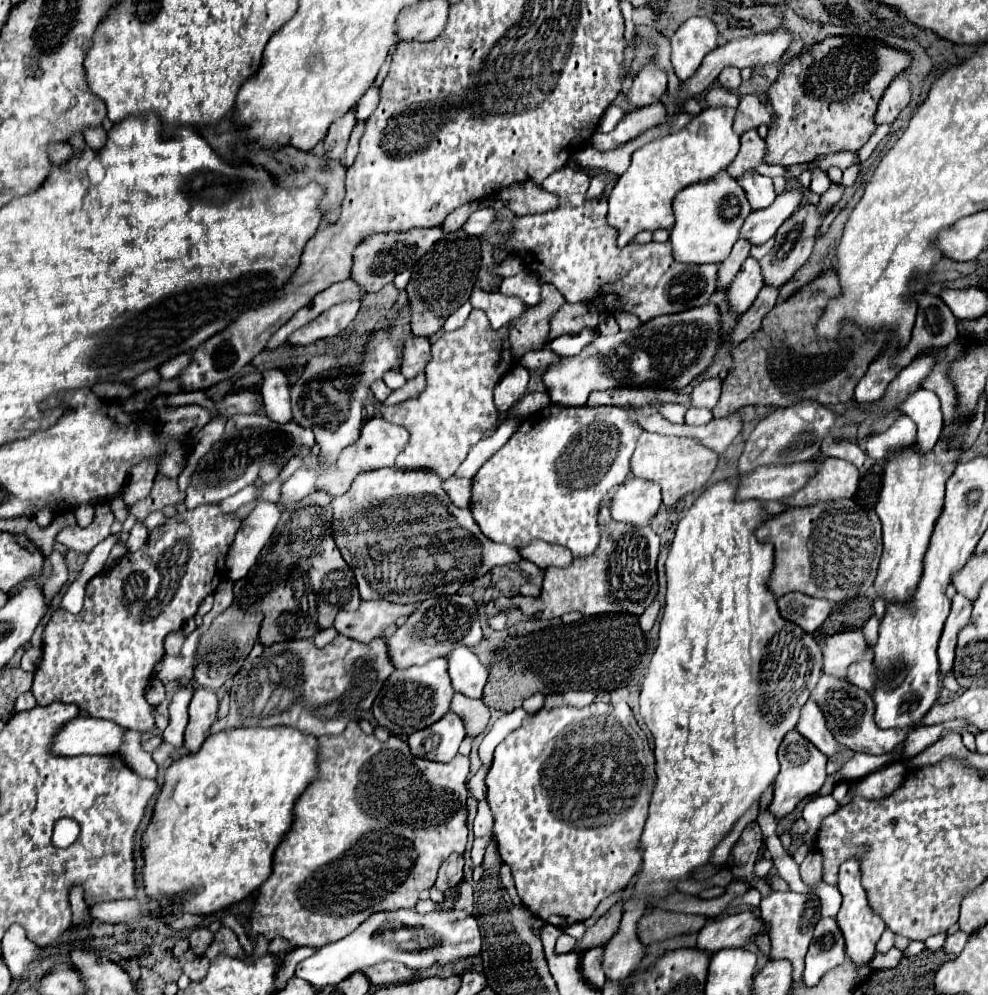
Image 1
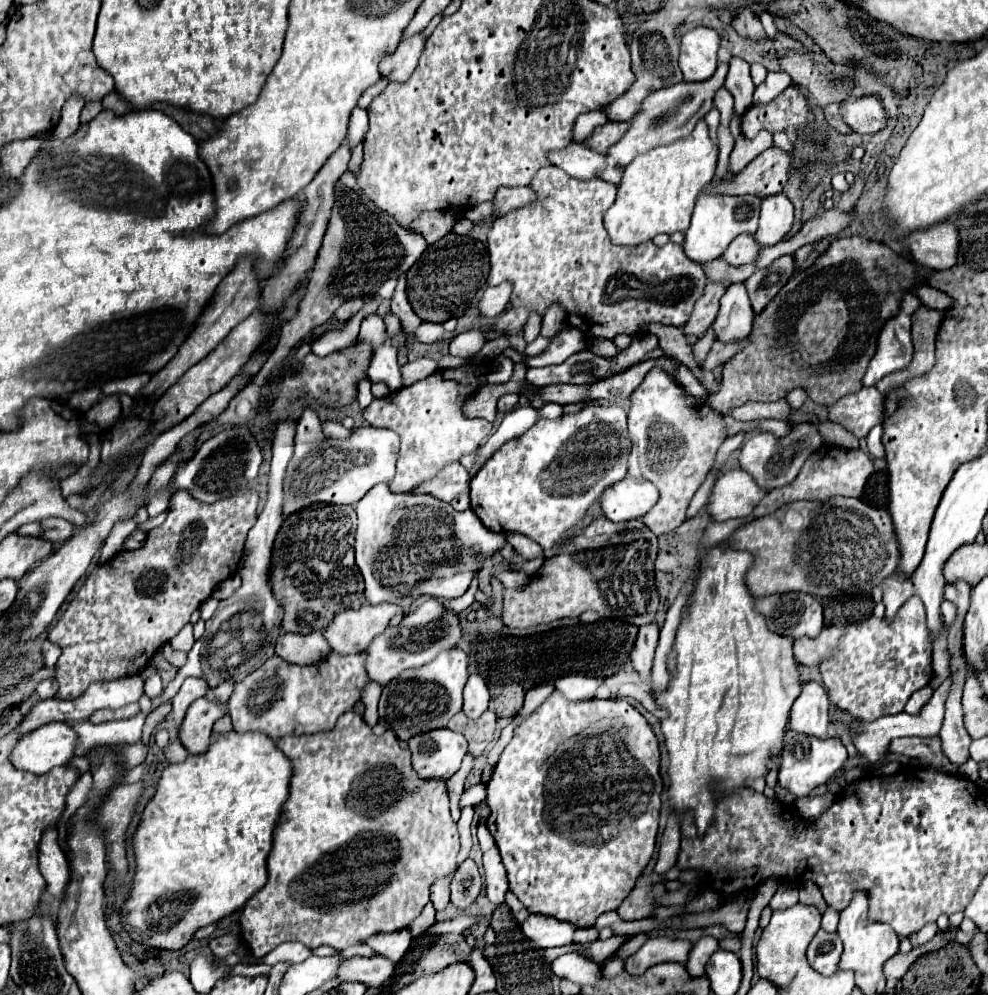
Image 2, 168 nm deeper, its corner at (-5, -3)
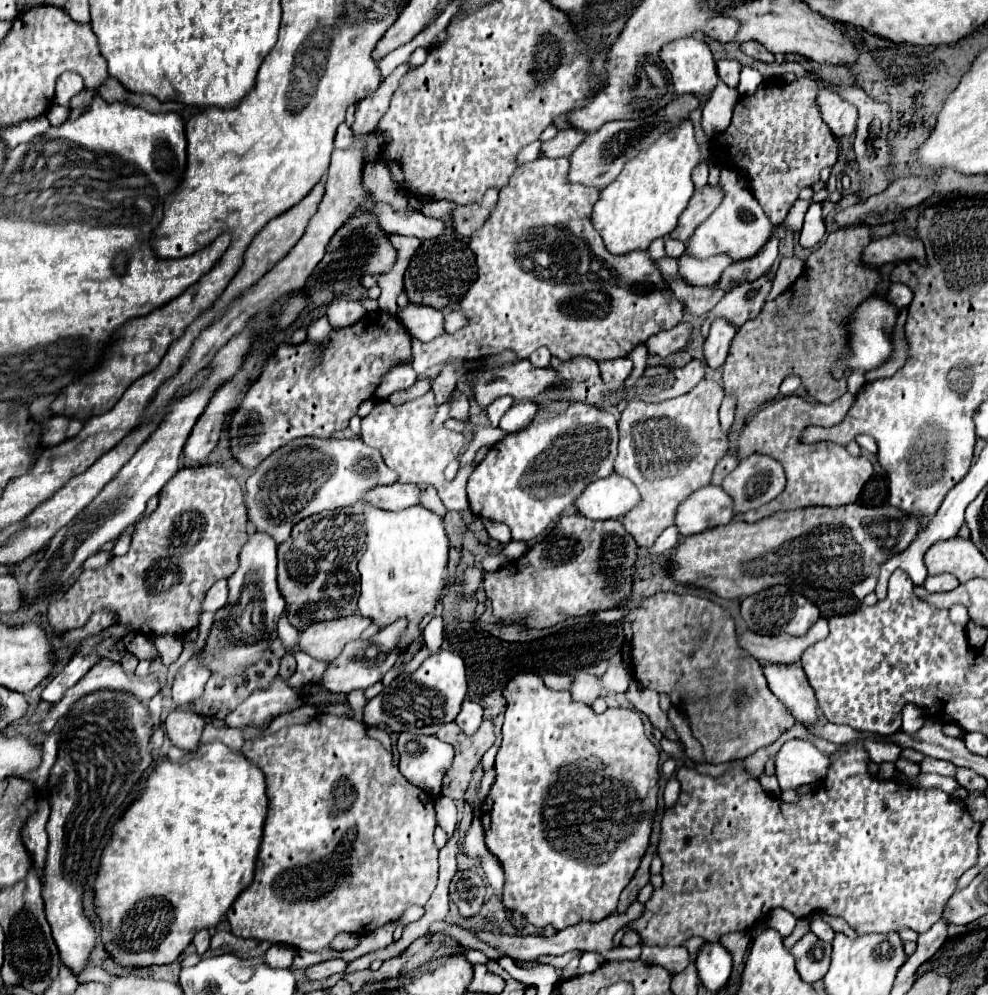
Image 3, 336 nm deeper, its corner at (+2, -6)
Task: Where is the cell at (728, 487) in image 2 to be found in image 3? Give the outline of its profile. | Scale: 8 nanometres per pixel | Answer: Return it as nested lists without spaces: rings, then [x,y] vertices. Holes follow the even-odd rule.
[[[705,486],[677,506],[675,526],[681,536],[693,536],[707,528],[733,520],[733,500],[719,486]]]

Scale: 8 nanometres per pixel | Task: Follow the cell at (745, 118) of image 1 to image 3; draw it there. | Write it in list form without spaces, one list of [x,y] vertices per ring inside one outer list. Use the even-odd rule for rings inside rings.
[[[799,78],[795,82],[763,82],[753,94],[739,96],[733,108],[733,120],[727,130],[715,134],[715,138],[709,140],[709,150],[713,148],[713,160],[723,168],[735,170],[749,182],[749,190],[759,200],[771,224],[775,226],[785,220],[789,208],[797,200],[799,190],[819,182],[819,172],[825,166],[833,166],[837,160],[837,140],[831,134],[829,126],[821,120],[819,110],[813,102],[815,86],[817,82],[809,78]]]

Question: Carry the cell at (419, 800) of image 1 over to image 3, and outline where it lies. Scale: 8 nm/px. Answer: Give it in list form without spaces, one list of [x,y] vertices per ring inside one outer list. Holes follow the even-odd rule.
[[[315,714],[311,722],[307,724],[295,724],[295,726],[285,726],[273,734],[265,736],[255,736],[249,738],[241,754],[251,760],[261,772],[265,774],[265,784],[267,784],[267,798],[269,798],[269,810],[265,816],[265,826],[263,826],[263,840],[259,846],[259,856],[257,856],[257,866],[255,866],[255,880],[249,888],[245,888],[233,906],[227,912],[227,920],[231,924],[231,932],[241,938],[257,938],[257,940],[273,940],[277,944],[291,946],[295,950],[309,950],[309,952],[319,952],[329,946],[329,942],[341,934],[341,932],[351,932],[351,934],[363,934],[369,924],[371,930],[377,930],[385,926],[387,922],[399,918],[409,906],[419,904],[425,906],[429,896],[433,894],[437,886],[437,874],[439,874],[439,848],[433,842],[433,832],[437,826],[435,820],[435,802],[433,798],[407,782],[399,768],[391,764],[391,754],[381,746],[381,742],[373,740],[367,736],[367,726],[363,722],[357,722],[353,718],[337,718],[329,714]]]

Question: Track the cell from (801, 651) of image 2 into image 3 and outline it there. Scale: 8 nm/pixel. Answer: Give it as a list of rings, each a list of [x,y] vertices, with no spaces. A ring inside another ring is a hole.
[[[821,618],[817,624],[803,636],[759,636],[755,632],[741,632],[737,634],[737,642],[741,642],[741,648],[747,650],[753,658],[765,660],[771,664],[795,664],[801,660],[801,654],[805,648],[809,648],[815,640],[827,636],[827,620]]]

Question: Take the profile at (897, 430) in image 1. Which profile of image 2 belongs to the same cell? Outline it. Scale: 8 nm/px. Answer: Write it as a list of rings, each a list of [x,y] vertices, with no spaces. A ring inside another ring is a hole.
[[[882,425],[872,427],[872,431],[866,437],[870,457],[884,457],[884,445],[882,445]]]

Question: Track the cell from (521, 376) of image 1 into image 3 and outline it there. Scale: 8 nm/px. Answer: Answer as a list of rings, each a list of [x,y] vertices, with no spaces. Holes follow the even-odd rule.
[[[501,396],[501,398],[497,398],[497,400],[487,408],[487,416],[489,416],[489,422],[491,422],[493,428],[497,428],[501,416],[511,408],[511,404],[513,404],[513,398]]]

